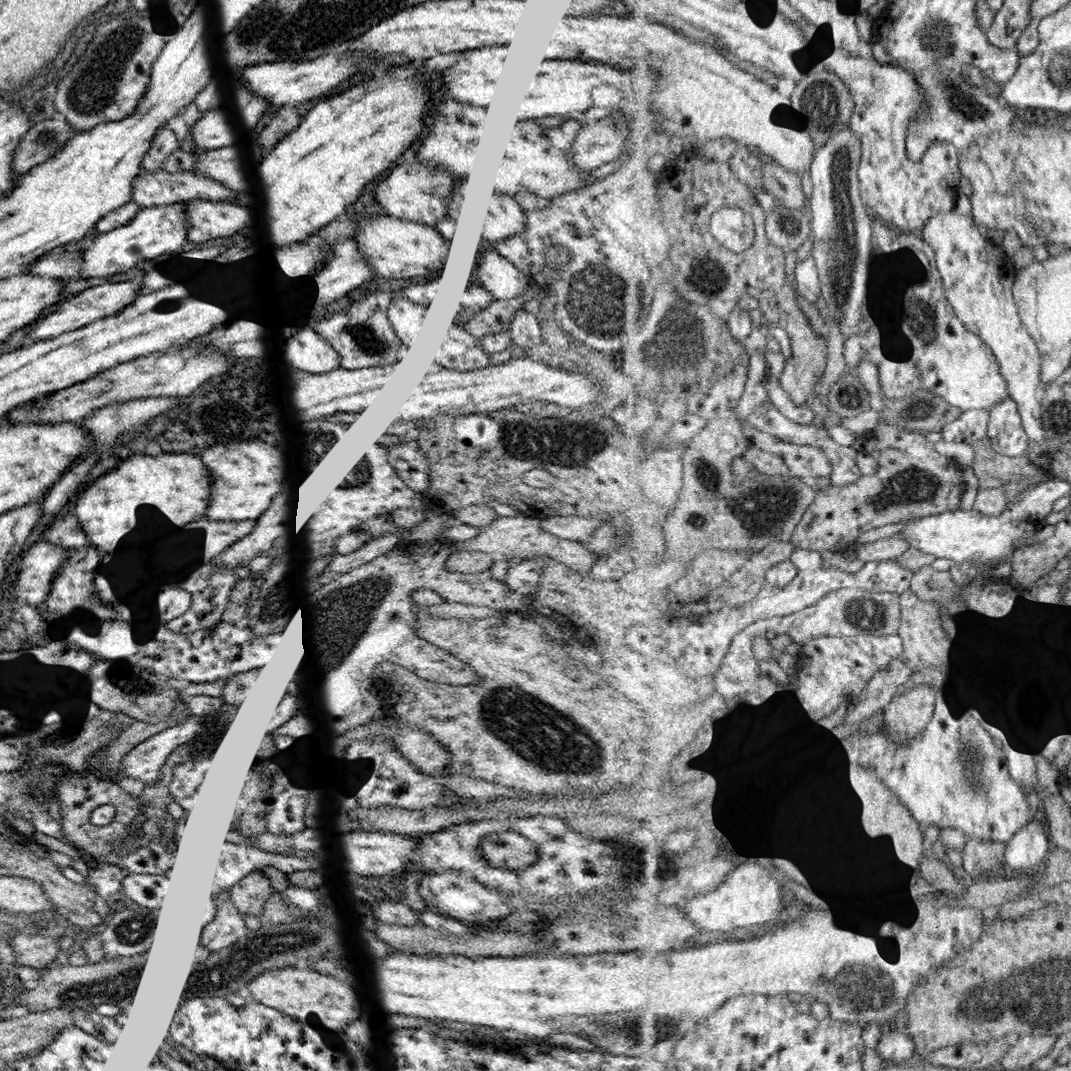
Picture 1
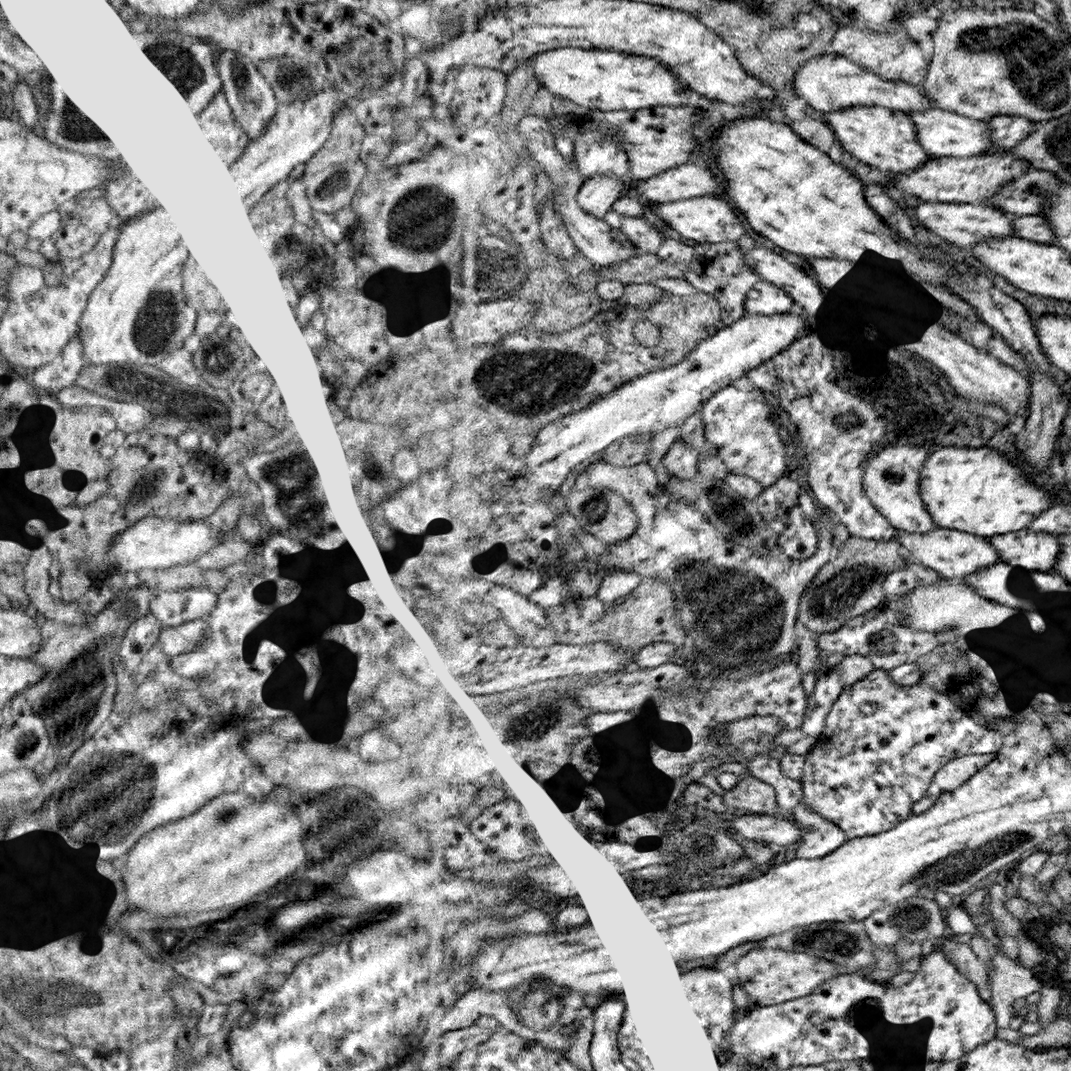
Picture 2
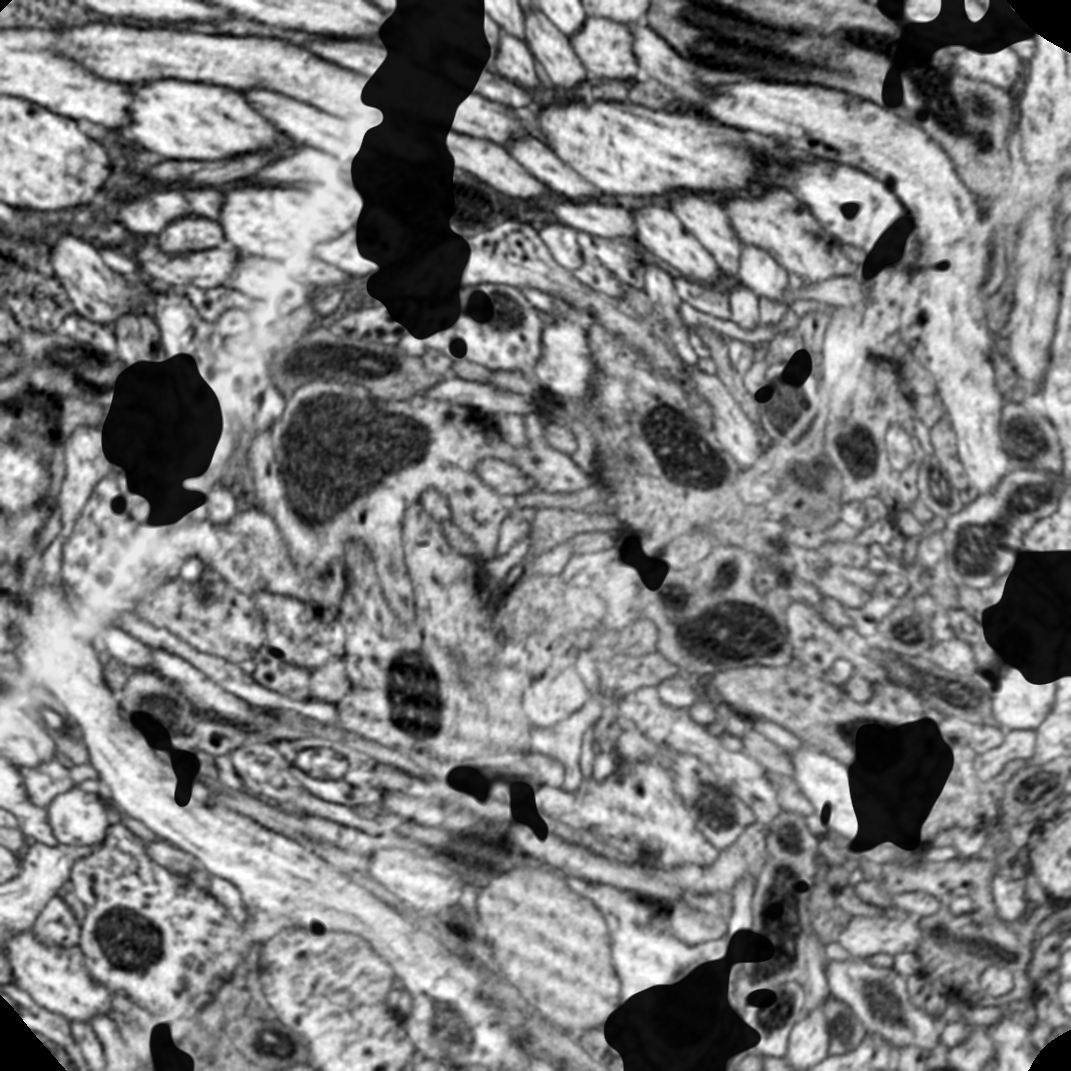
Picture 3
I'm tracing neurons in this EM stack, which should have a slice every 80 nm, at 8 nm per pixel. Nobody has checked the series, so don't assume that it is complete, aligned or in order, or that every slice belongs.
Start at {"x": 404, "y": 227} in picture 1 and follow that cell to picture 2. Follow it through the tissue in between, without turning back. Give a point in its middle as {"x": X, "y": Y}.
{"x": 708, "y": 219}

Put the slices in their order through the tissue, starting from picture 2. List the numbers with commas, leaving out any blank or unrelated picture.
2, 3, 1

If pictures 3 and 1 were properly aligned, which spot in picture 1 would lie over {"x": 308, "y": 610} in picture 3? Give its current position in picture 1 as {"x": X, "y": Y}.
{"x": 359, "y": 728}

